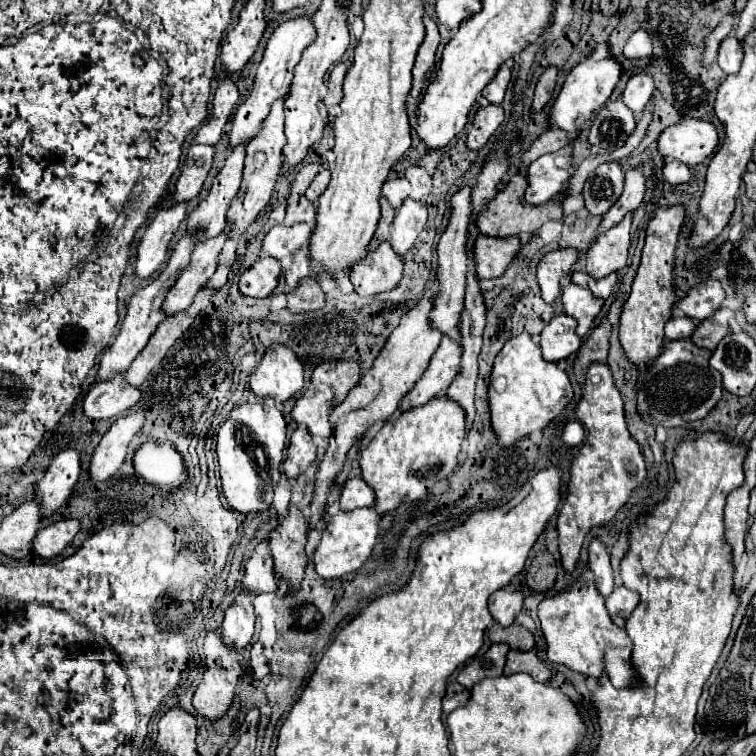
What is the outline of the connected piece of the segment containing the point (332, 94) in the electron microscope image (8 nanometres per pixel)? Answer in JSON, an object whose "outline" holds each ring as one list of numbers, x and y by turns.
{"outline":[[340,62,330,72,330,78,328,78,328,96,324,98,324,106,326,108,340,104,340,100,342,100,342,80,346,76,346,70,348,70,348,66]]}

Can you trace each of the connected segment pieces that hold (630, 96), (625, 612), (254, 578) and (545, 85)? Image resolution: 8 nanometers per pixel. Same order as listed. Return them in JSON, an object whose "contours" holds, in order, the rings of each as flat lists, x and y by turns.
{"contours":[[[634,74,626,82,626,88,622,92,622,102,634,114,640,114,646,108,646,104,650,102,654,90,656,90,656,84,654,84,654,80,648,74]],[[616,588,608,598,606,598,606,608,608,608,608,614,612,618,612,622,618,626,618,628,624,628,626,620,630,618,630,612,636,608,638,604,638,594,636,592,630,592,628,588]],[[260,542,252,556,244,564,244,580,242,586,250,588,250,592,276,592,276,580,274,580,274,564,270,556,268,542]],[[548,66,536,84,536,92,534,92,534,110,542,110,548,100,552,98,554,86,556,86,556,76,558,76,558,68,556,66]]]}

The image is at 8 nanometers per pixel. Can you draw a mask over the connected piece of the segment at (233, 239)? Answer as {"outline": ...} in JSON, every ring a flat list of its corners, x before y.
{"outline":[[284,96,282,100,276,100,276,102,274,102,274,108,272,108,270,116,266,118,266,124,262,124,258,138,254,138,254,142,250,142,250,144,246,146,246,160,244,160,244,178,242,178,242,186,240,186,238,194,234,196,234,200,232,200,232,204,230,204,230,208,228,208,228,212,226,212,226,220,232,222,232,228,230,228,228,238,226,238,226,242,224,242,224,248,222,248,222,252,220,252,218,268,216,268,216,272,212,274,212,278,204,284,204,288,220,288,220,286,224,286,224,284,228,282,228,274,230,274,234,262,236,262,238,238,240,238,240,236,244,234,244,230,254,222,254,218,258,216,258,212,266,208,266,204,268,204,268,200,270,200,270,196,272,196,272,190,274,190,274,186,276,186,276,176,278,176,280,166,282,166,282,148,284,148,284,144,286,144,286,134,284,134,284,100,286,100,286,96]]}

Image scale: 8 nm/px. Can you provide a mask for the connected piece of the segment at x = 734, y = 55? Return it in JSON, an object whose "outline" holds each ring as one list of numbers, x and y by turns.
{"outline":[[724,38,718,50,718,64,726,74,736,74,744,58,742,44,736,38]]}

